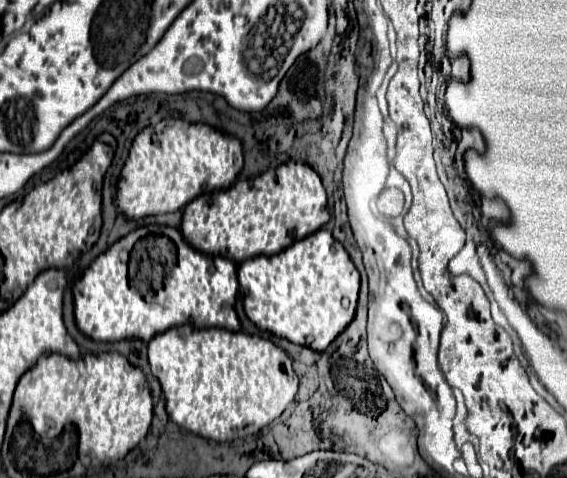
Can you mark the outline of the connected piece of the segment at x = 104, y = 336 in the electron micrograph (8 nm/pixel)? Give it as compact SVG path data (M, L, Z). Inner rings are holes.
M169 226L169 240L173 244L181 244L181 258L175 258L175 266L165 266L165 286L131 286L129 252L139 236L143 236L141 230L135 230L129 236L117 240L109 250L99 254L79 276L73 278L71 292L75 292L75 320L85 336L97 342L117 342L123 338L139 338L143 342L149 342L151 336L179 324L193 324L197 328L221 326L231 332L241 330L241 322L235 310L239 288L237 266L233 260L209 256L195 250L183 238L179 228ZM117 270L125 270L125 274L119 274Z

